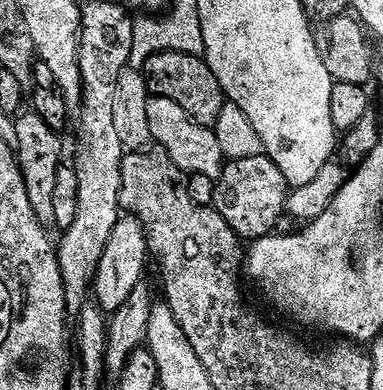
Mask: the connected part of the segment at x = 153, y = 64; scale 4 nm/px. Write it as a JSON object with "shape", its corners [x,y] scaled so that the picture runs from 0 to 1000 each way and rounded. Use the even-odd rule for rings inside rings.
{"shape":[[[460,131],[410,136],[376,162],[366,179],[381,231],[394,249],[449,254],[512,315],[554,326],[574,305],[574,285],[595,264],[590,238],[574,223],[574,203],[554,192],[543,162],[527,146],[480,141]]]}

